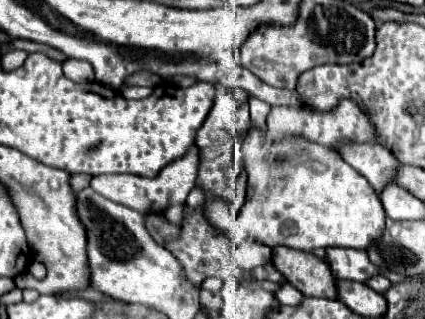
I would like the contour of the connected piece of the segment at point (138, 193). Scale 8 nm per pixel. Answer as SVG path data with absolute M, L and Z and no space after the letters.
M191 145L189 153L185 153L181 159L175 159L173 163L165 165L159 175L155 178L147 178L132 174L104 174L93 177L91 187L101 193L103 197L117 201L121 205L127 205L143 215L149 213L161 213L163 209L167 209L169 205L175 203L185 203L189 191L195 187L195 179L197 179L197 167L199 167L199 157L197 157L197 149L195 145Z

